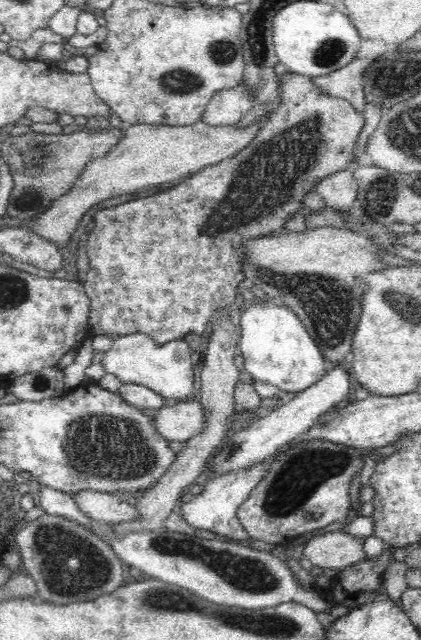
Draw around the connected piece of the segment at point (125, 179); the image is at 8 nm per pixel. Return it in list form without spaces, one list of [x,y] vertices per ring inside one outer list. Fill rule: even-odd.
[[[268,118],[256,120],[252,126],[208,126],[201,120],[188,126],[138,124],[127,126],[124,136],[102,158],[90,161],[70,190],[57,198],[50,208],[39,217],[23,224],[42,239],[66,248],[78,228],[82,216],[94,204],[107,198],[145,189],[158,184],[177,183],[221,160],[235,157],[256,136],[261,124]]]

